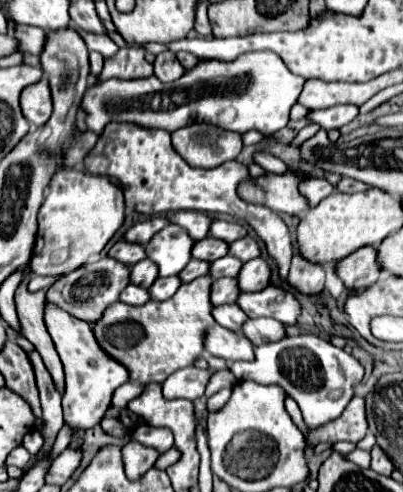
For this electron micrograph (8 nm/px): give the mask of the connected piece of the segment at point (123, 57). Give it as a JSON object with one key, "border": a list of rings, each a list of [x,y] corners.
{"border":[[[121,49],[113,59],[105,61],[99,81],[107,79],[147,79],[153,75],[153,65],[143,59],[145,51]]]}

